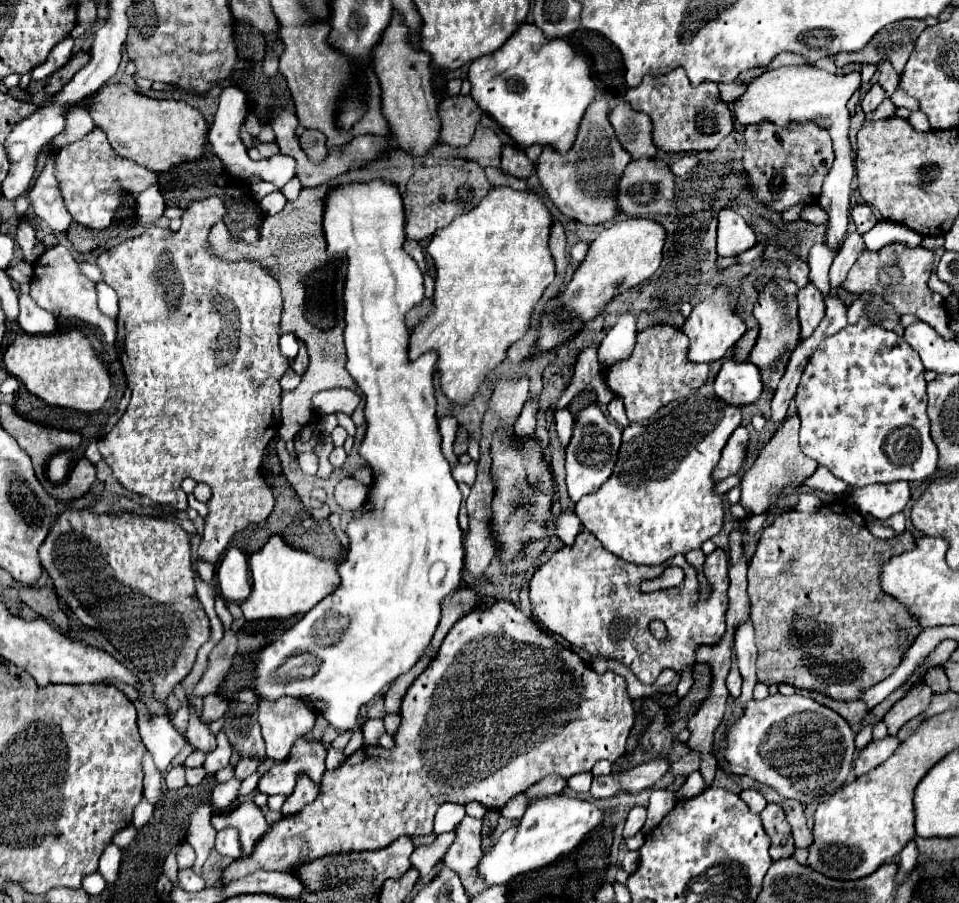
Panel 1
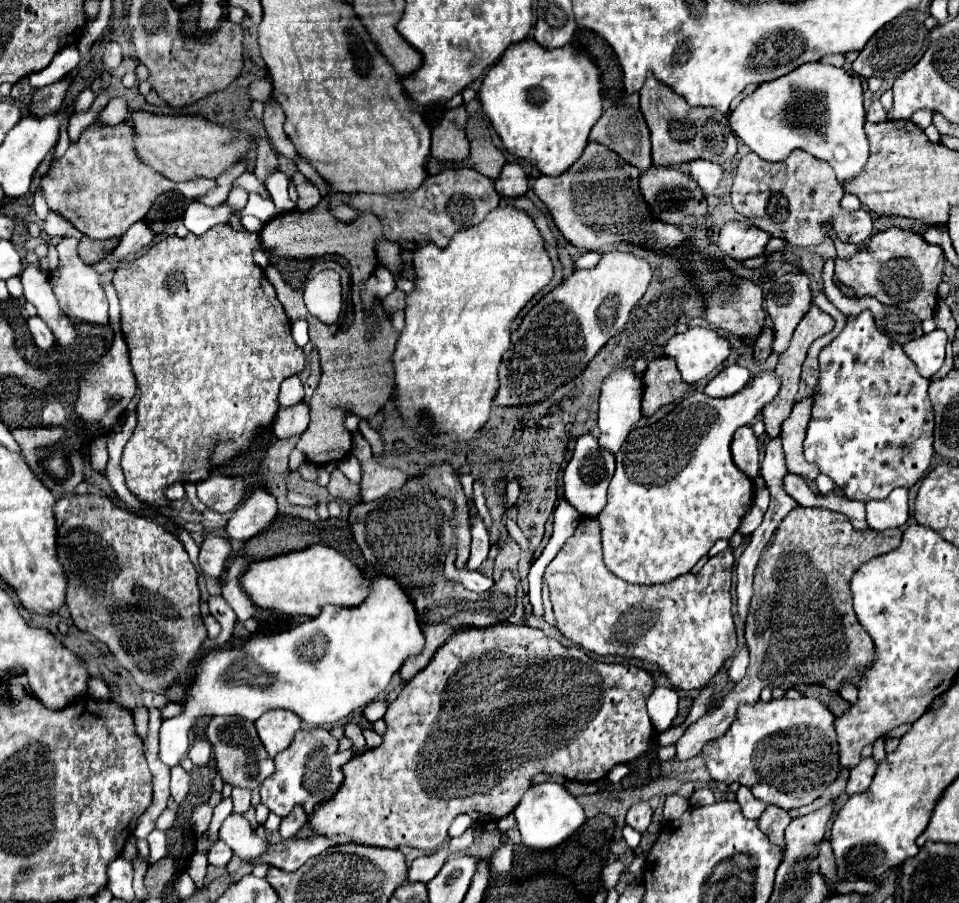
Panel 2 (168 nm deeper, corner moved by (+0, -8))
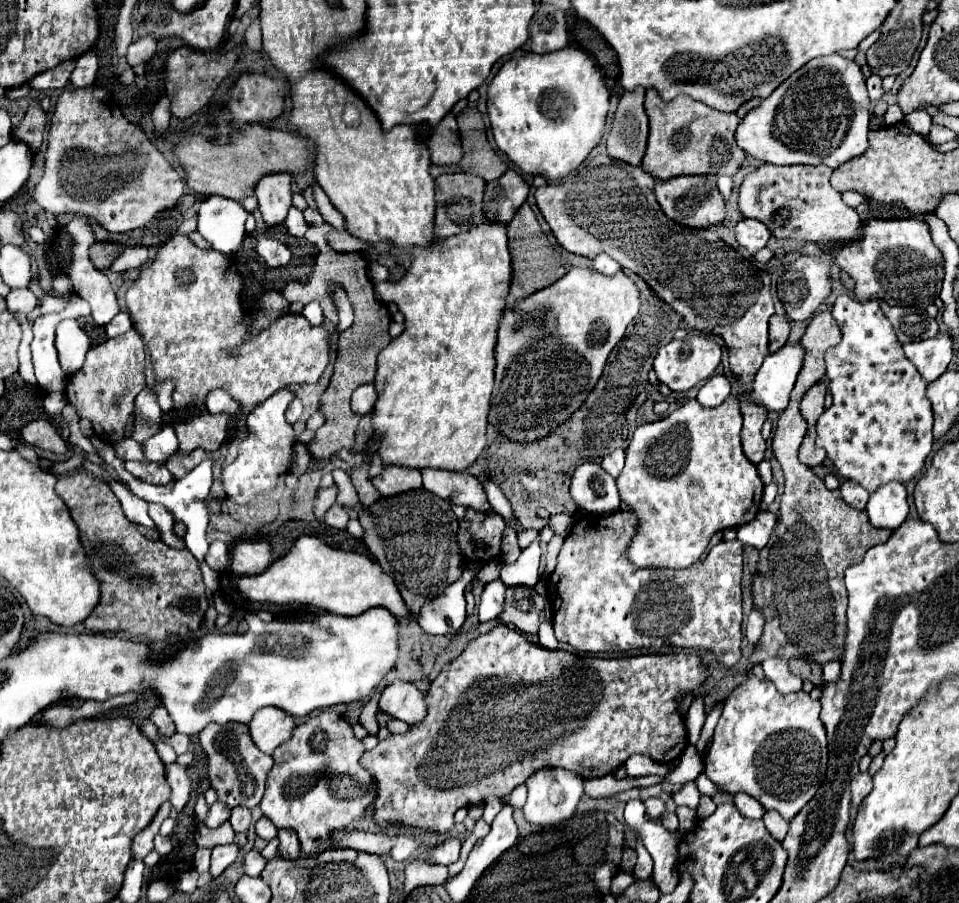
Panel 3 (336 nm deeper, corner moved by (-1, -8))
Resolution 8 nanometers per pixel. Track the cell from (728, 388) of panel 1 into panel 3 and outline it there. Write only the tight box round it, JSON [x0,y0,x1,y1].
[697,374,731,408]

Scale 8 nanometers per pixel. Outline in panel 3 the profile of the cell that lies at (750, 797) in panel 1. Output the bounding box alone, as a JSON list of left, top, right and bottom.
[735,794,765,820]

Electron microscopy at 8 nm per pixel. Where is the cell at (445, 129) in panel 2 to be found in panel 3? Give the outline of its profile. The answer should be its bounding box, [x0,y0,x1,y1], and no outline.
[427,112,463,166]

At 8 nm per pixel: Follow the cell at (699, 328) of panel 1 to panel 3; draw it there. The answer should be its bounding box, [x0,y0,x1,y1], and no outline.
[653,334,721,392]

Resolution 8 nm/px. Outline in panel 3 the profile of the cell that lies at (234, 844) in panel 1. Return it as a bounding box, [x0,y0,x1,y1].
[209,844,239,878]

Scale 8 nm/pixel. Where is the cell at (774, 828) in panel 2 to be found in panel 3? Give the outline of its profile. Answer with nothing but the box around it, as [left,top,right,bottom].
[763,812,789,840]

